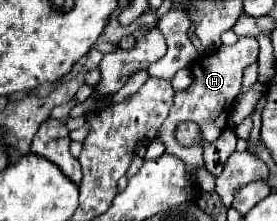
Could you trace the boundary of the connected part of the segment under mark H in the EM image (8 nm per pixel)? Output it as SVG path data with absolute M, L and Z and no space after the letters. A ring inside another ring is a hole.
M239 38L233 46L221 46L217 52L213 54L207 54L207 56L199 56L197 60L193 60L191 64L191 74L193 74L193 84L187 88L187 90L181 90L181 92L175 92L175 98L173 98L173 106L171 106L171 112L169 116L165 118L163 126L159 128L155 140L161 140L163 146L165 146L165 152L171 154L171 156L177 156L181 162L185 162L185 168L187 168L187 182L189 182L189 200L195 202L197 196L199 196L199 186L197 186L197 170L199 168L205 168L205 160L203 160L203 148L201 146L193 146L193 148L185 148L181 144L177 144L173 132L175 132L175 126L179 122L185 122L185 120L193 120L195 124L199 124L201 128L201 134L203 134L203 140L205 142L215 142L221 132L227 128L229 124L229 112L231 112L231 106L235 102L235 98L241 94L241 80L243 80L243 70L257 62L257 56L259 56L259 44L255 38Z

